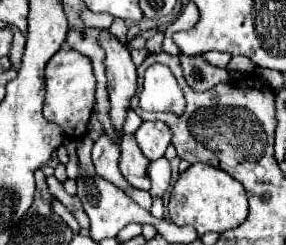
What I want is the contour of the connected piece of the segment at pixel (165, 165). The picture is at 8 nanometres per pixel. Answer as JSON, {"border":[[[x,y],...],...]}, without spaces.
{"border":[[[159,158],[155,162],[151,162],[149,166],[149,178],[151,178],[151,194],[153,196],[163,196],[163,192],[169,186],[171,180],[171,164],[167,158]]]}

